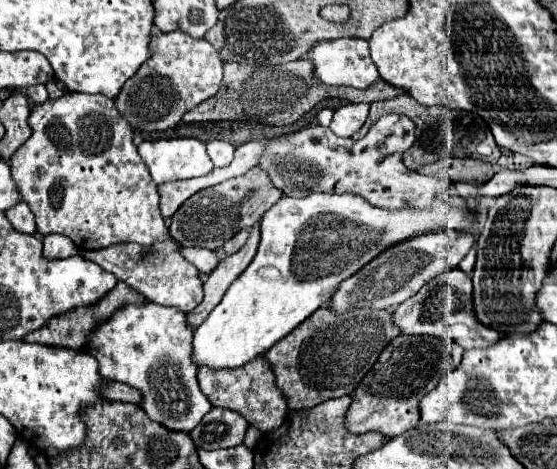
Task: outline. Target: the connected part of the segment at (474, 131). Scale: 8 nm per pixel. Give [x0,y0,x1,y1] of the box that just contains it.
[352,93,500,169]

